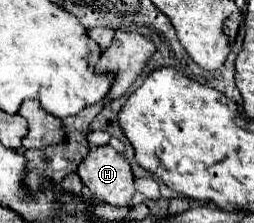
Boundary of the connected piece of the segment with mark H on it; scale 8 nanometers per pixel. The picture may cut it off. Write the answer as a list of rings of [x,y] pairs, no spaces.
[[[111,146],[91,148],[77,172],[89,192],[105,204],[127,206],[135,196],[131,166]]]

